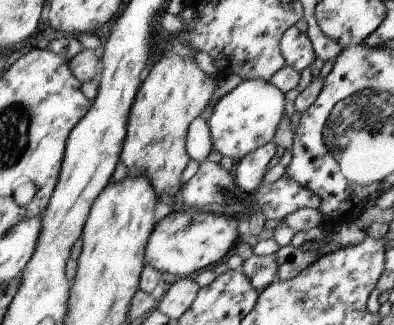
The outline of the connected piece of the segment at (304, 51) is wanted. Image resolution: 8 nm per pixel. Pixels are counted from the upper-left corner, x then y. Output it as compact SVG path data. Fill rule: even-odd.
M291 25L280 38L280 51L287 65L303 72L314 65L316 54L307 34Z

